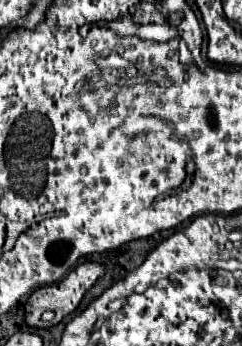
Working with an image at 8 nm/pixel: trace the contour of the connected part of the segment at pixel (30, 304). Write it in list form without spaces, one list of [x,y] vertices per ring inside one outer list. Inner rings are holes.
[[[95,262],[77,266],[57,284],[43,286],[35,290],[25,302],[25,324],[33,328],[49,328],[59,324],[65,316],[75,312],[83,294],[105,274],[105,268]],[[53,310],[55,318],[51,322],[41,322],[41,314]]]

